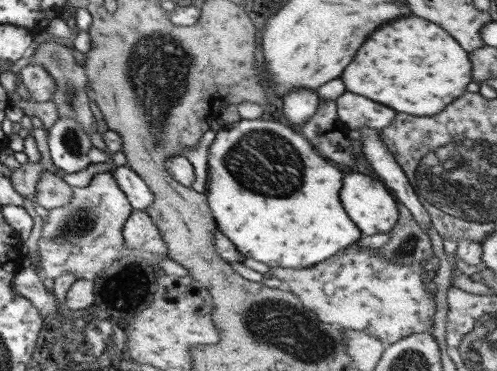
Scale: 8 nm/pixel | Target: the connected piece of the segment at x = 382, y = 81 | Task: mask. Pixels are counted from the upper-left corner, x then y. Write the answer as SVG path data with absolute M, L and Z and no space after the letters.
M404 16L372 32L372 38L360 46L360 54L344 70L342 82L346 92L366 96L396 112L432 116L466 90L472 82L470 72L468 54L446 30L418 16Z

